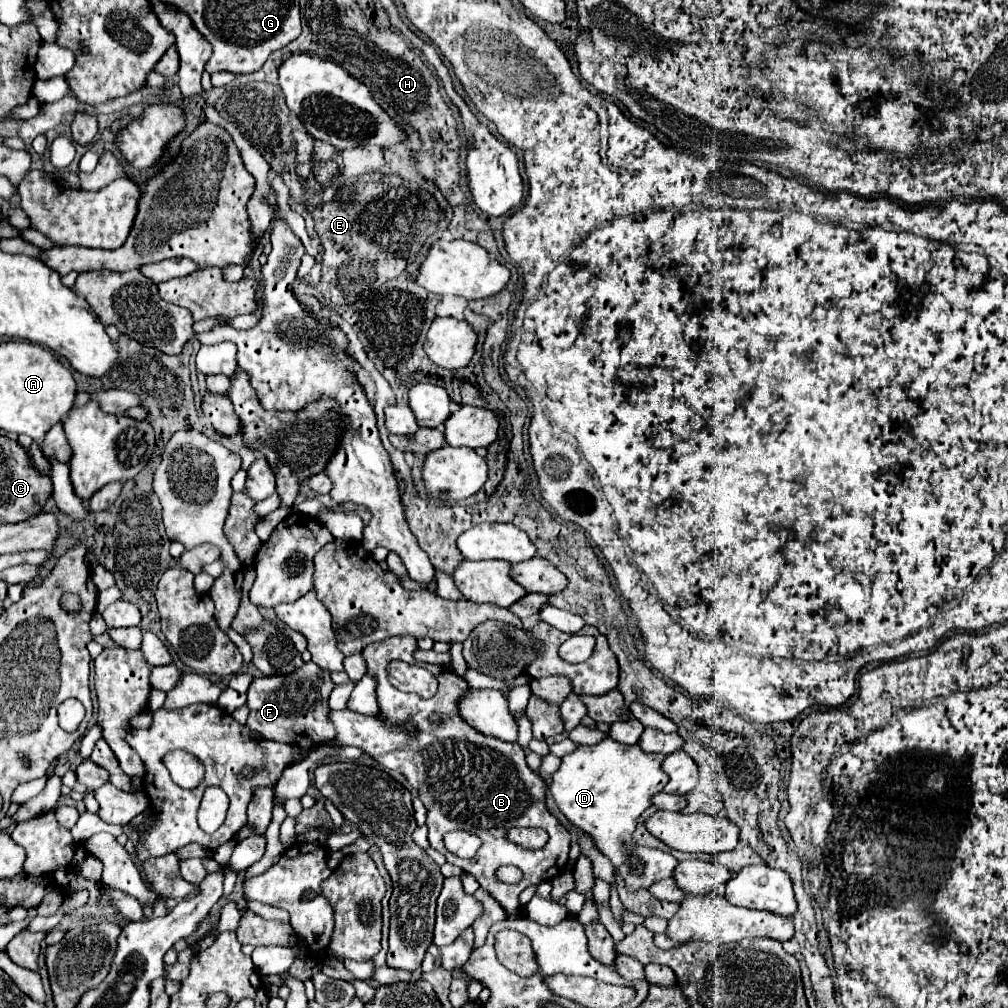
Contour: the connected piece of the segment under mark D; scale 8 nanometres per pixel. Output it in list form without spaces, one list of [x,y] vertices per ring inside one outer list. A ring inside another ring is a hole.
[[[605,737],[597,745],[581,745],[565,755],[549,785],[561,813],[595,839],[597,849],[613,863],[629,891],[649,889],[653,883],[671,877],[677,865],[677,859],[669,853],[633,845],[633,813],[643,813],[651,805],[651,797],[661,793],[667,783],[661,769],[663,759],[661,753],[645,753],[639,745],[621,745]]]

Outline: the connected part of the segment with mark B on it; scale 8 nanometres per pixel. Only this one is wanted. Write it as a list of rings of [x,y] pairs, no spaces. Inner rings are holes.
[[[393,637],[393,639],[383,639],[379,643],[371,643],[369,647],[365,647],[365,651],[361,653],[365,657],[367,663],[367,675],[377,679],[377,701],[381,707],[381,717],[383,719],[375,719],[375,717],[367,717],[355,711],[331,711],[329,713],[329,721],[335,725],[337,737],[333,739],[333,743],[337,745],[353,745],[359,747],[363,753],[371,755],[379,765],[387,767],[387,769],[397,769],[399,773],[403,773],[407,777],[407,781],[417,781],[417,789],[419,789],[419,797],[423,801],[423,805],[427,807],[427,827],[429,827],[429,843],[433,849],[445,853],[447,861],[461,867],[465,873],[471,873],[479,885],[491,893],[491,897],[495,901],[501,903],[501,907],[507,913],[513,913],[519,909],[519,893],[523,889],[527,889],[529,885],[539,885],[543,881],[549,881],[553,877],[557,877],[565,865],[567,865],[567,855],[569,855],[569,847],[571,847],[571,835],[569,831],[557,821],[557,817],[553,817],[547,809],[545,809],[545,783],[543,779],[531,771],[525,763],[525,753],[517,743],[505,743],[501,739],[495,737],[485,737],[481,733],[477,733],[475,729],[471,729],[461,717],[459,717],[459,709],[457,709],[457,701],[461,697],[461,693],[465,693],[467,683],[465,679],[457,677],[453,671],[449,671],[447,667],[437,667],[437,665],[429,665],[429,663],[419,663],[413,659],[413,649],[417,647],[417,641],[413,637]],[[391,659],[399,659],[399,661],[407,661],[413,665],[421,665],[425,669],[429,669],[437,679],[439,679],[439,689],[431,699],[421,699],[417,695],[409,695],[409,693],[401,693],[397,691],[389,681],[387,681],[387,663]],[[437,713],[443,717],[441,723],[433,723],[429,717]],[[405,721],[413,721],[417,725],[417,735],[405,735],[401,733],[399,725]],[[513,827],[541,827],[547,831],[549,841],[545,843],[545,847],[541,849],[521,849],[521,857],[519,859],[503,859],[503,833],[513,829]],[[451,829],[481,829],[481,847],[477,851],[477,855],[473,859],[461,859],[457,855],[449,855],[449,851],[445,851],[445,845],[441,843],[443,833],[449,833]],[[501,865],[515,865],[523,871],[523,881],[519,881],[517,885],[501,885],[495,879],[495,869]]]

